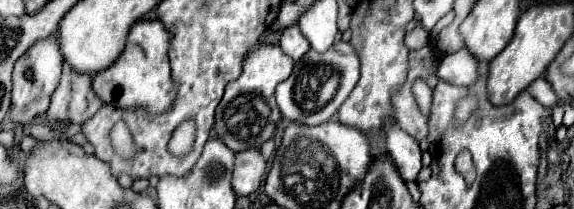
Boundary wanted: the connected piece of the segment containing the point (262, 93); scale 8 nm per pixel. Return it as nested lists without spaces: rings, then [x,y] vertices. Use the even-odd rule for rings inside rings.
[[[259,44],[255,50],[251,50],[243,62],[241,76],[227,84],[225,96],[219,102],[217,114],[215,114],[215,132],[219,140],[227,144],[235,154],[243,152],[247,148],[261,148],[275,132],[277,122],[281,120],[281,114],[275,104],[275,86],[289,78],[293,70],[293,60],[281,52],[277,44]]]

